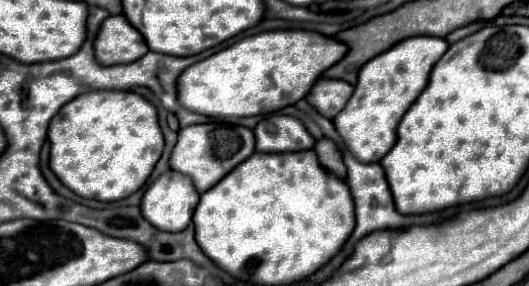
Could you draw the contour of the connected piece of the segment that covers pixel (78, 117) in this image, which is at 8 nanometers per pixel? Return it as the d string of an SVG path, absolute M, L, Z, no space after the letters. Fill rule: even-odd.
M88 91L66 103L50 123L50 167L76 195L98 201L120 201L136 193L152 175L164 151L156 107L132 91Z

